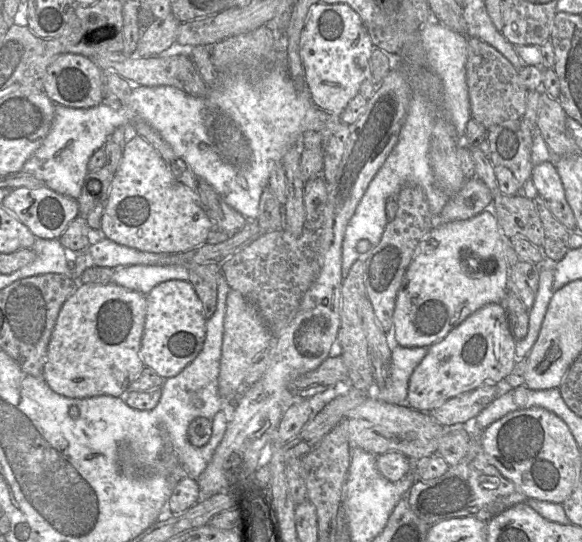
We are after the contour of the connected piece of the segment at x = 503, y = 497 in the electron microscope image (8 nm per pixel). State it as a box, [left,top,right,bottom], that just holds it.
[407,420,527,525]

